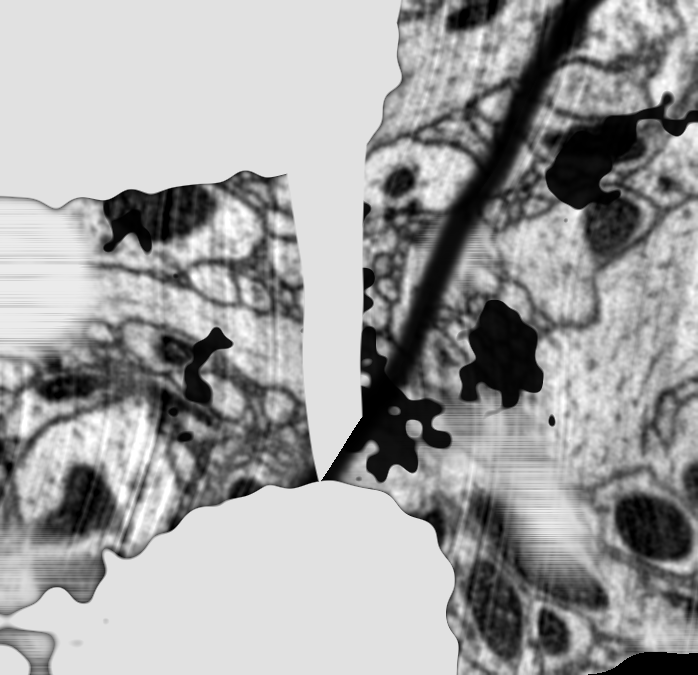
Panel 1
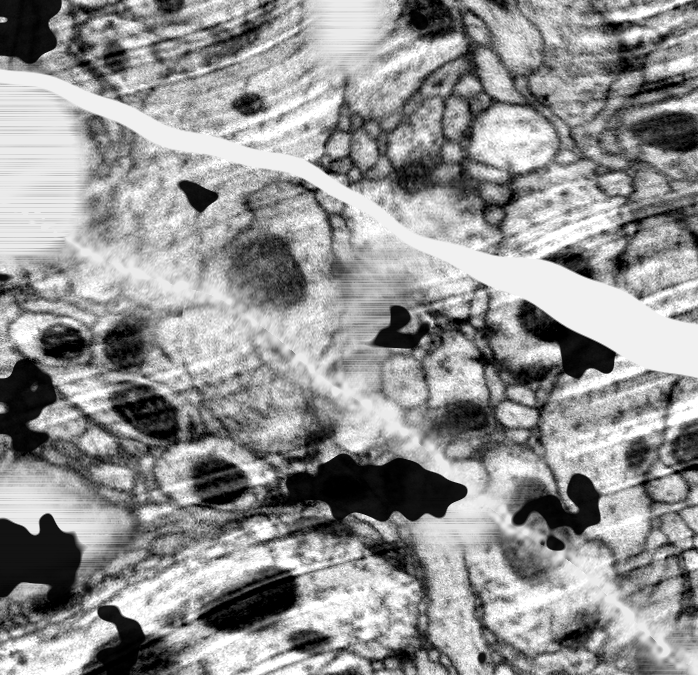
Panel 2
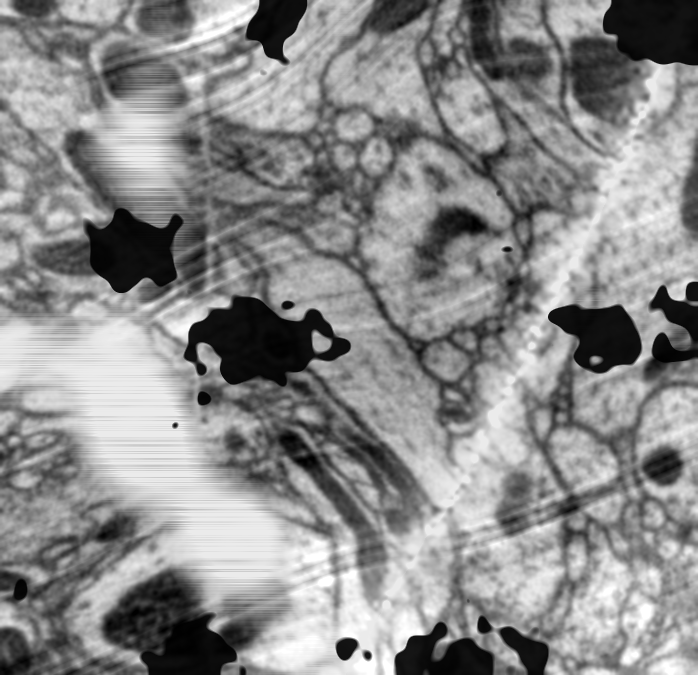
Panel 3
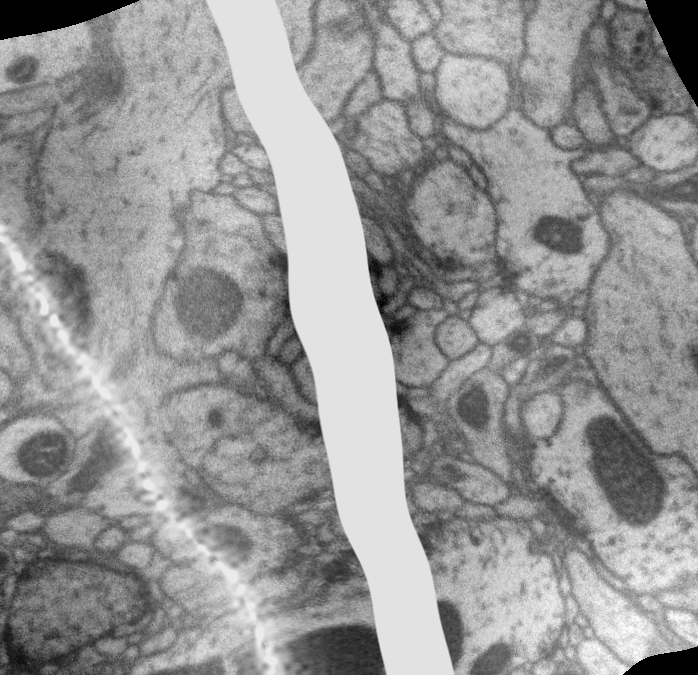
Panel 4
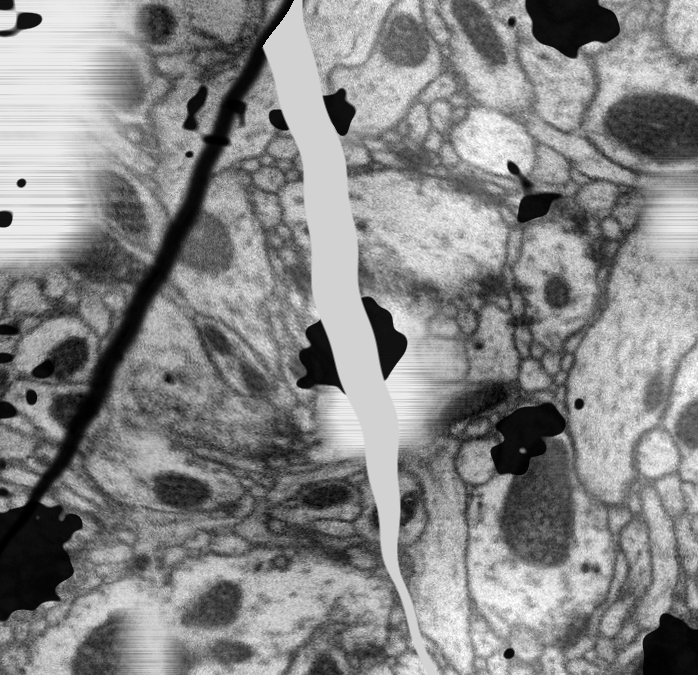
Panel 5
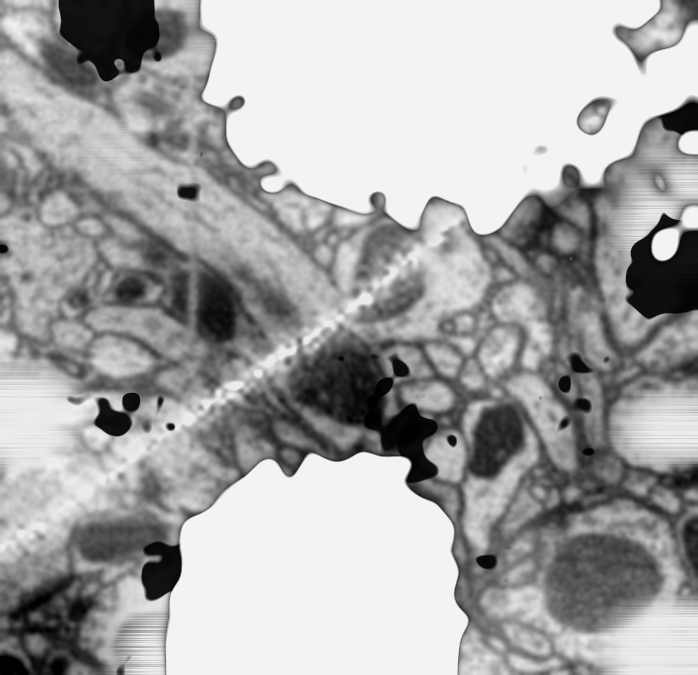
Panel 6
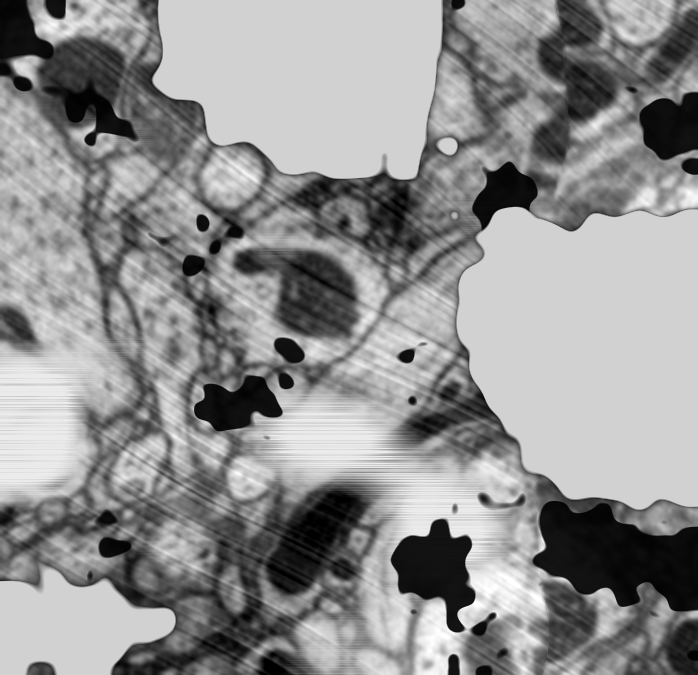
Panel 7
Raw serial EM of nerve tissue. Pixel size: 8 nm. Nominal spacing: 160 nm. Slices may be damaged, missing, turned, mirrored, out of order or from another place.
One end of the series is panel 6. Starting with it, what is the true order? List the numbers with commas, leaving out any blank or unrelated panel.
6, 7, 3, 1, 5, 2, 4

